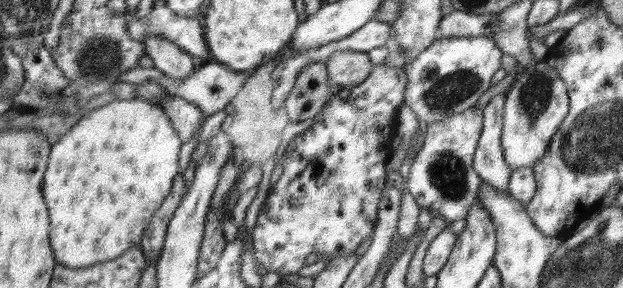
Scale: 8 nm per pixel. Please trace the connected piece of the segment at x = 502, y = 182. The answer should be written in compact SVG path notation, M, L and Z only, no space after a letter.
M506 93L493 96L482 110L484 119L474 154L474 169L482 182L508 194L507 184L512 170L500 147L505 96Z

